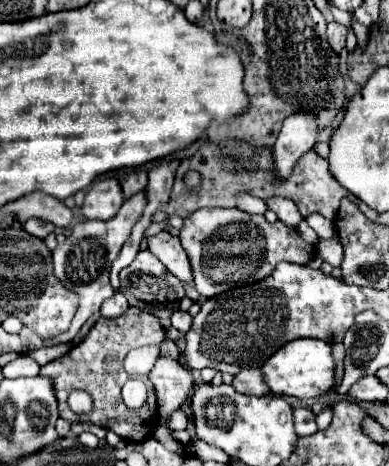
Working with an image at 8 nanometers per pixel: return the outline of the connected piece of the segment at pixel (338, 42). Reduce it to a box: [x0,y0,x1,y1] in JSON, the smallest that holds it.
[326,22,348,52]

